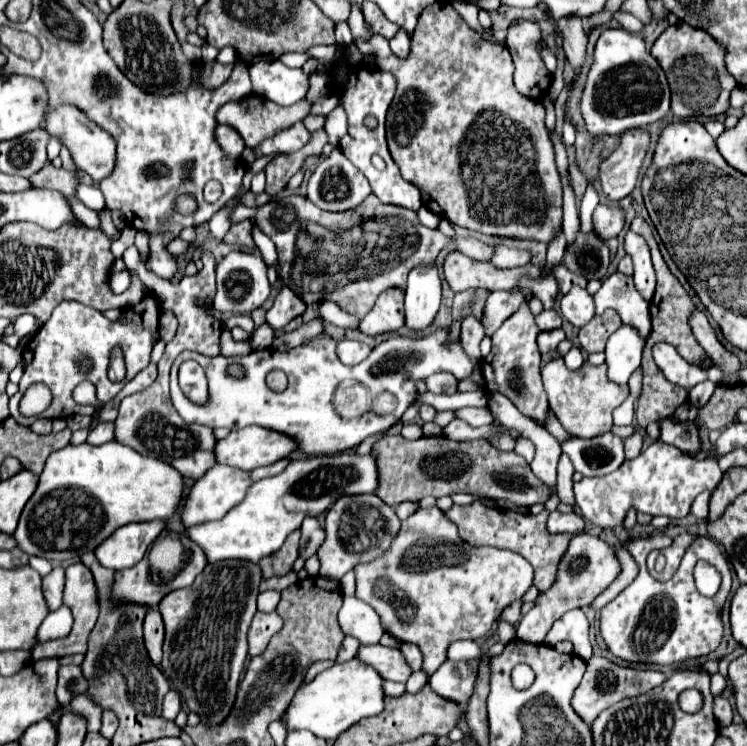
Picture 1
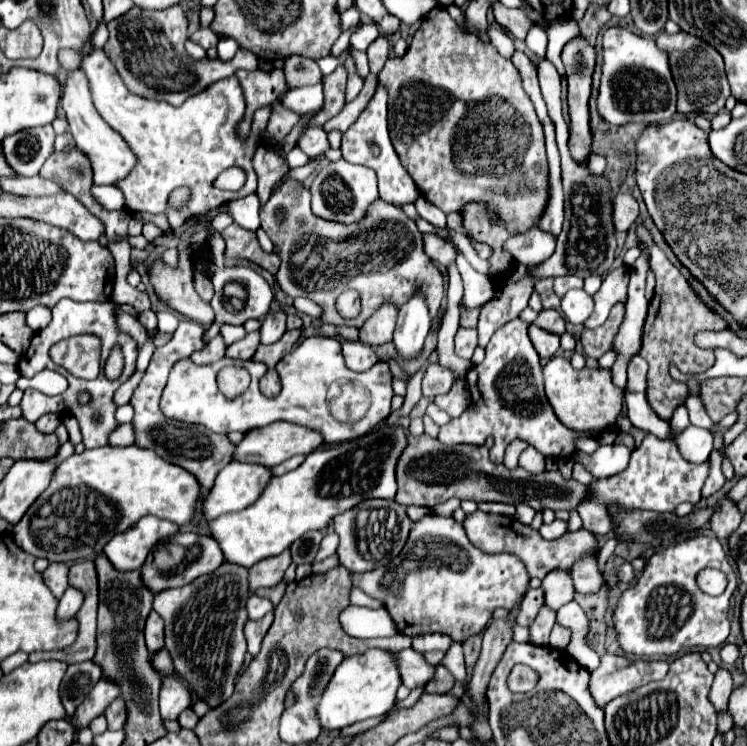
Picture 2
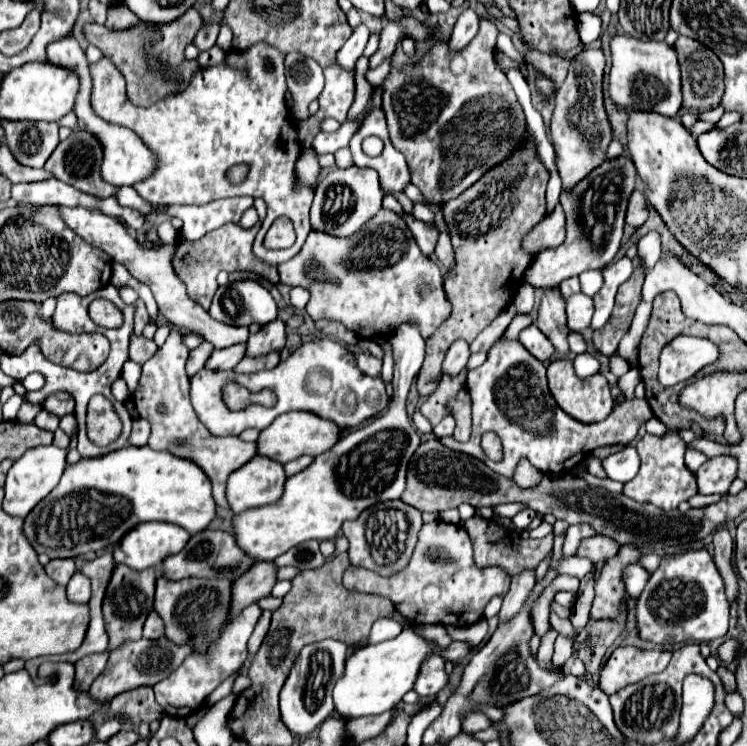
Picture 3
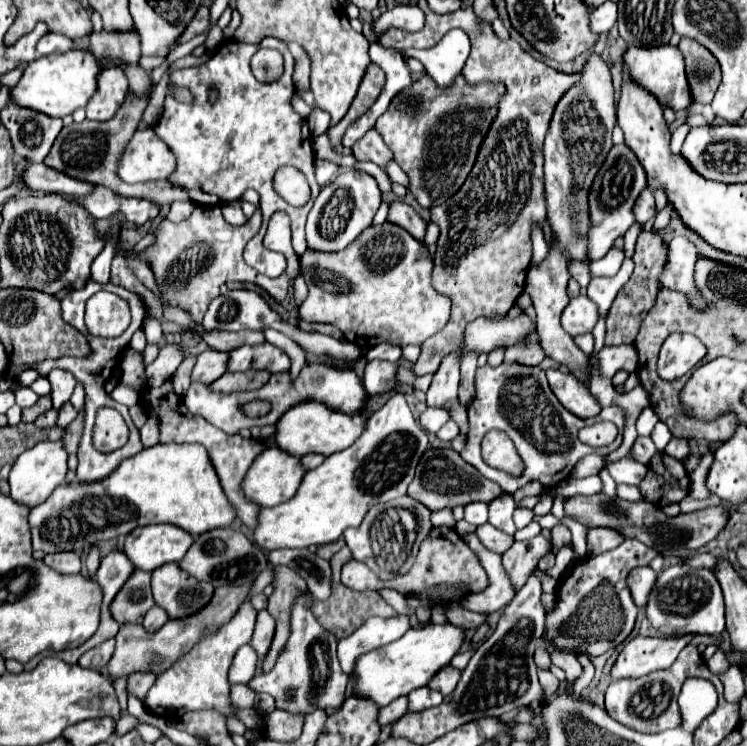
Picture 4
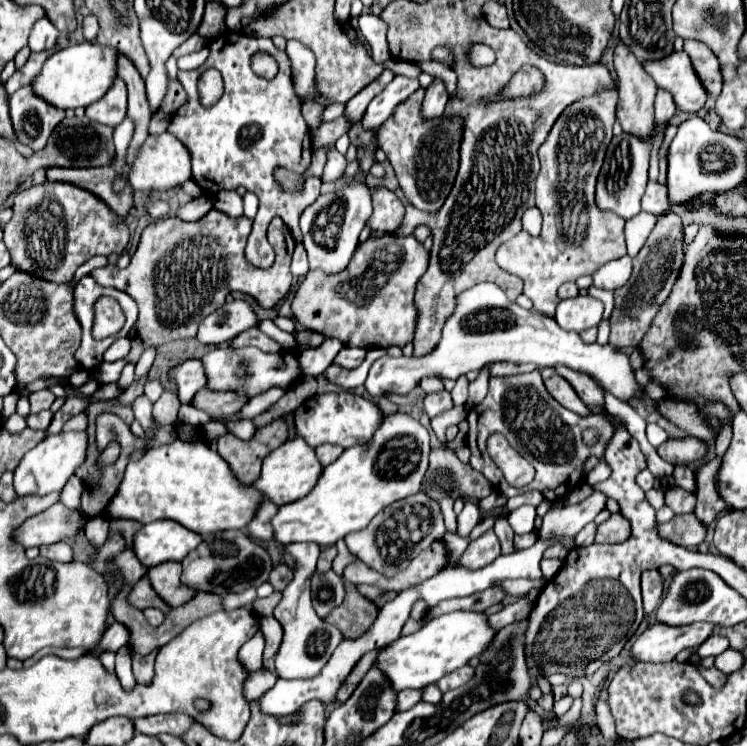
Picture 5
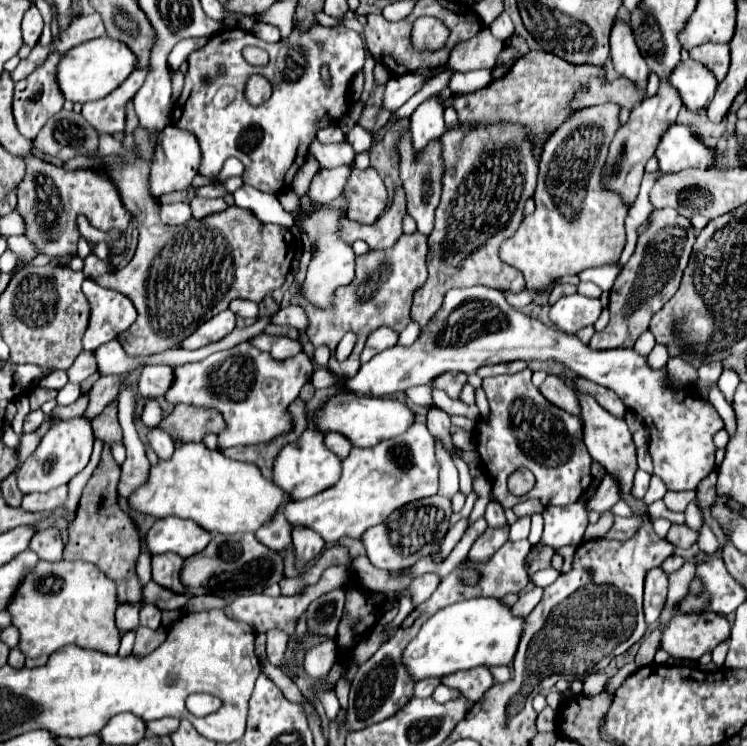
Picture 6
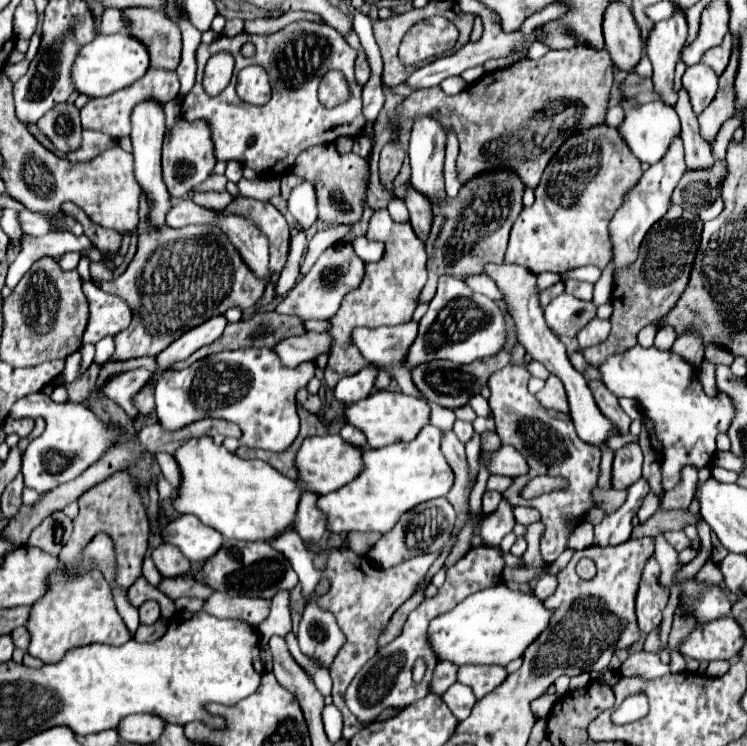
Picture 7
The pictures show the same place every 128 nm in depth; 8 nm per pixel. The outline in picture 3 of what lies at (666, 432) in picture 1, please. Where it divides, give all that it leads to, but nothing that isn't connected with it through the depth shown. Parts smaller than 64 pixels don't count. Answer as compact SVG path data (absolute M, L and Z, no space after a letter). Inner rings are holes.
M648 232L640 242L638 242L638 260L644 268L644 272L650 272L654 264L658 262L662 254L660 248L660 234L658 232ZM624 374L618 378L618 388L626 396L626 400L634 400L634 388L640 382L640 378L634 378L634 374ZM686 448L686 466L692 470L692 472L696 472L704 462L706 462L708 458L700 452L700 450L696 450L696 448Z

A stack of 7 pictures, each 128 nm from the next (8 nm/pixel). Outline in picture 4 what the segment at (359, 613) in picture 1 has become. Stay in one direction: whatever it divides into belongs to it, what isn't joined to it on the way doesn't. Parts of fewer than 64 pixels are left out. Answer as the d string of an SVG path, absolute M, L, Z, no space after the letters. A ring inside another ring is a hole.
M406 616L396 618L372 618L362 628L358 628L352 636L338 642L340 666L346 674L352 674L354 662L360 654L376 650L388 642L398 640L410 628Z

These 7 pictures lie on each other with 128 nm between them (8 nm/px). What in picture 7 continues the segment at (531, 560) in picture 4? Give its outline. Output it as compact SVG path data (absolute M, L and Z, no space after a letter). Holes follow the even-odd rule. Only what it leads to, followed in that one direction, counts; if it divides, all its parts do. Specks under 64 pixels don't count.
M627 444L614 452L612 488L624 490L642 476L643 453L639 444ZM484 492L484 498L482 498L482 502L484 502L484 514L486 516L492 514L498 508L500 500L502 500L500 492Z

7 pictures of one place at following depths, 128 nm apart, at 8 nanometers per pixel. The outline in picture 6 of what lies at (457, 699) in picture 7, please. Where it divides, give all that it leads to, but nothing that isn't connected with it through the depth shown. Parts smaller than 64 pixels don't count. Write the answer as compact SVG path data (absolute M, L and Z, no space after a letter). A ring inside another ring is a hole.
M438 686L436 690L434 690L434 694L432 694L432 698L436 700L436 702L446 702L446 700L452 700L452 698L456 698L456 696L460 696L456 690L452 690L452 688L448 688L448 686Z

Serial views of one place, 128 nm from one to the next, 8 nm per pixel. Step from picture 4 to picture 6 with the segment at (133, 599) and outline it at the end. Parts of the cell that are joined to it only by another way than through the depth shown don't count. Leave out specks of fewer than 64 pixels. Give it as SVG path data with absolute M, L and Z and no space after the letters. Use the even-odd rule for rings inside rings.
M148 582L142 586L142 602L154 604L160 610L180 610L188 602L186 594L174 594L160 588L156 582Z

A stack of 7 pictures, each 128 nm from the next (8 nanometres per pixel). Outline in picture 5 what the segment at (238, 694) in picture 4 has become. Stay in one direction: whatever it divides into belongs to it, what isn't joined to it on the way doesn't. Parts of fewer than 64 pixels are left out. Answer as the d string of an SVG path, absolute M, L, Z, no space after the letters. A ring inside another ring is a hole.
M256 670L256 672L248 674L248 678L244 680L244 698L248 702L254 702L274 684L276 684L276 674L268 672L268 670Z

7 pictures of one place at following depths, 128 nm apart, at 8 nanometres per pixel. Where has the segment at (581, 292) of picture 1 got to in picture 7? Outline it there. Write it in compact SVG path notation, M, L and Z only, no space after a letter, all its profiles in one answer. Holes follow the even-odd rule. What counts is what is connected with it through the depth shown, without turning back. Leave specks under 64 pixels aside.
M570 294L556 296L544 308L546 324L558 336L576 336L594 316L596 316L594 302L584 302Z

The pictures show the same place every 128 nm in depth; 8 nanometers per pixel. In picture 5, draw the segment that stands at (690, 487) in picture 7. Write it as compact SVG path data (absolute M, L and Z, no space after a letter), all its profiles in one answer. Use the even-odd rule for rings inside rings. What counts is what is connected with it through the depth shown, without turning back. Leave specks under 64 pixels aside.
M674 486L666 492L666 506L670 506L676 514L688 514L694 512L696 496L680 486Z

